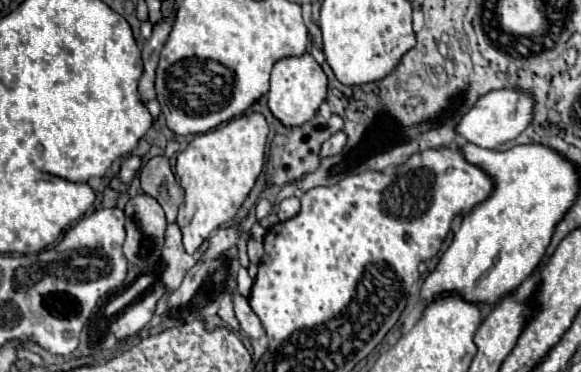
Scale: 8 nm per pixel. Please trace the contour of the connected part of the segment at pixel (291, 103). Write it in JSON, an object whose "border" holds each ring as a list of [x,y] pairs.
{"border":[[[304,54],[300,58],[282,58],[274,64],[270,75],[270,92],[268,92],[268,108],[286,128],[300,126],[312,120],[318,112],[318,106],[326,100],[328,78],[320,64],[312,58],[312,54]]]}

